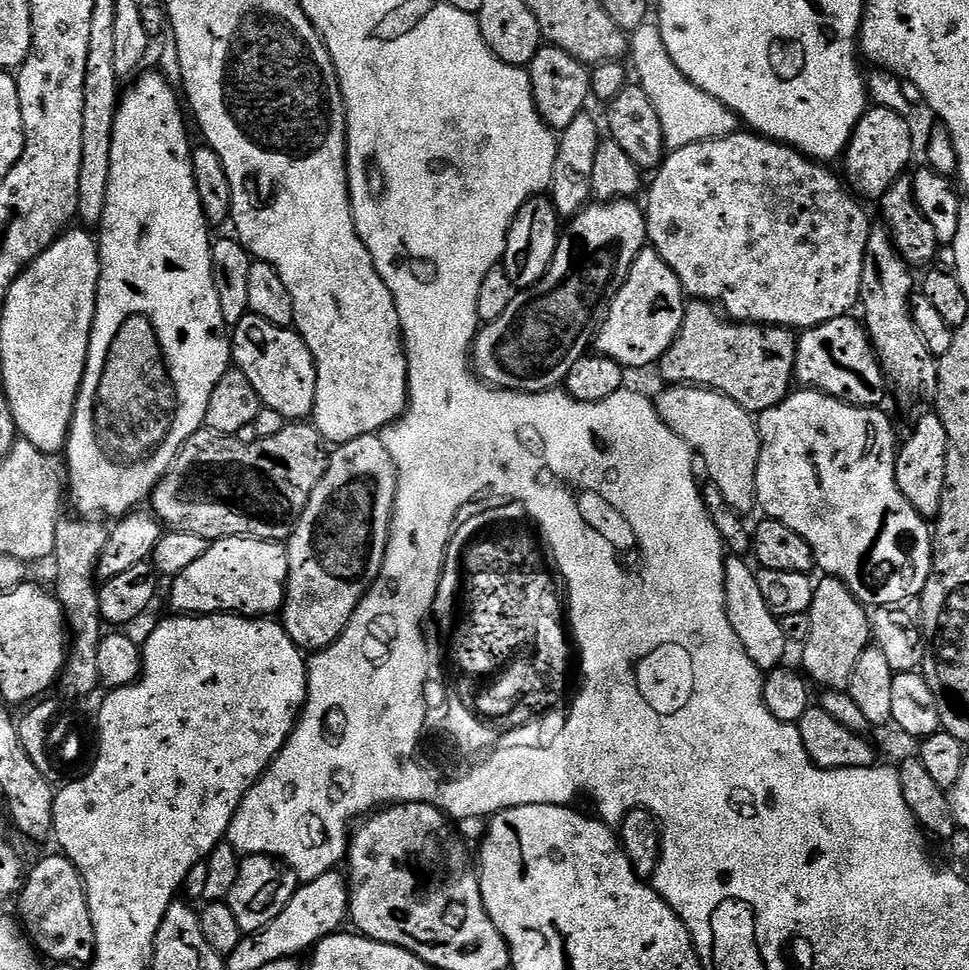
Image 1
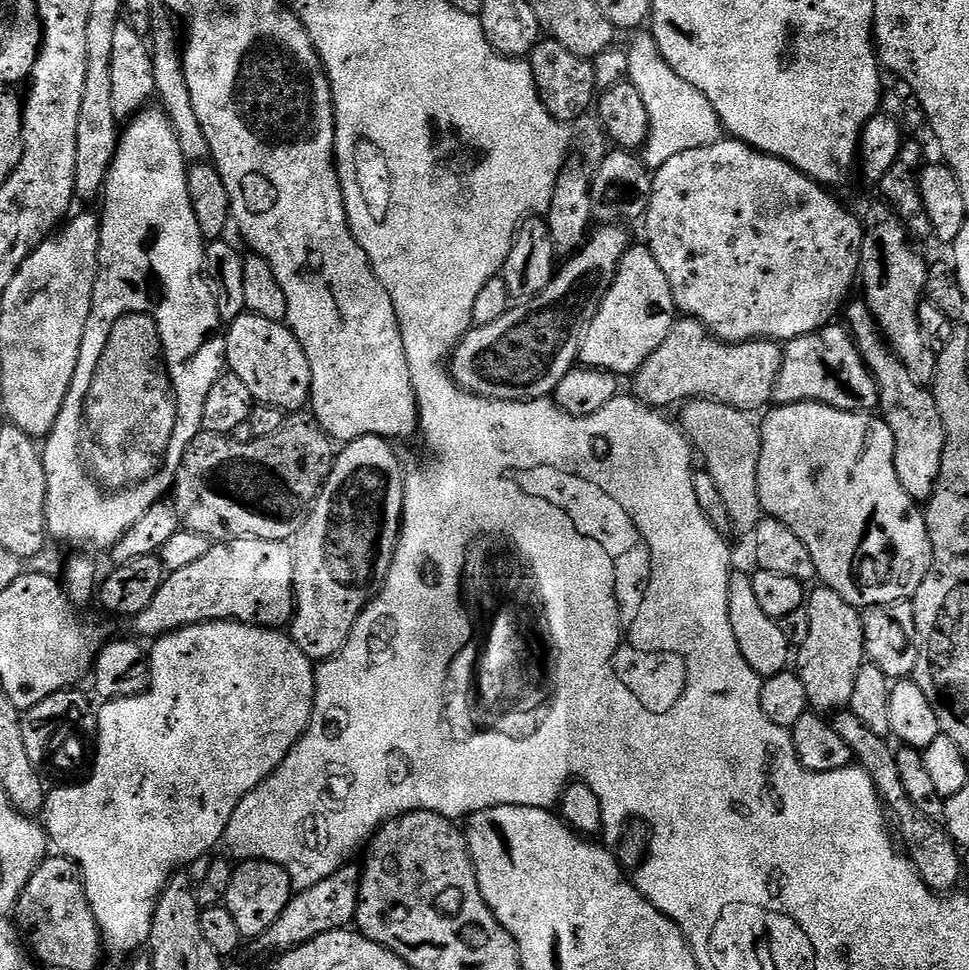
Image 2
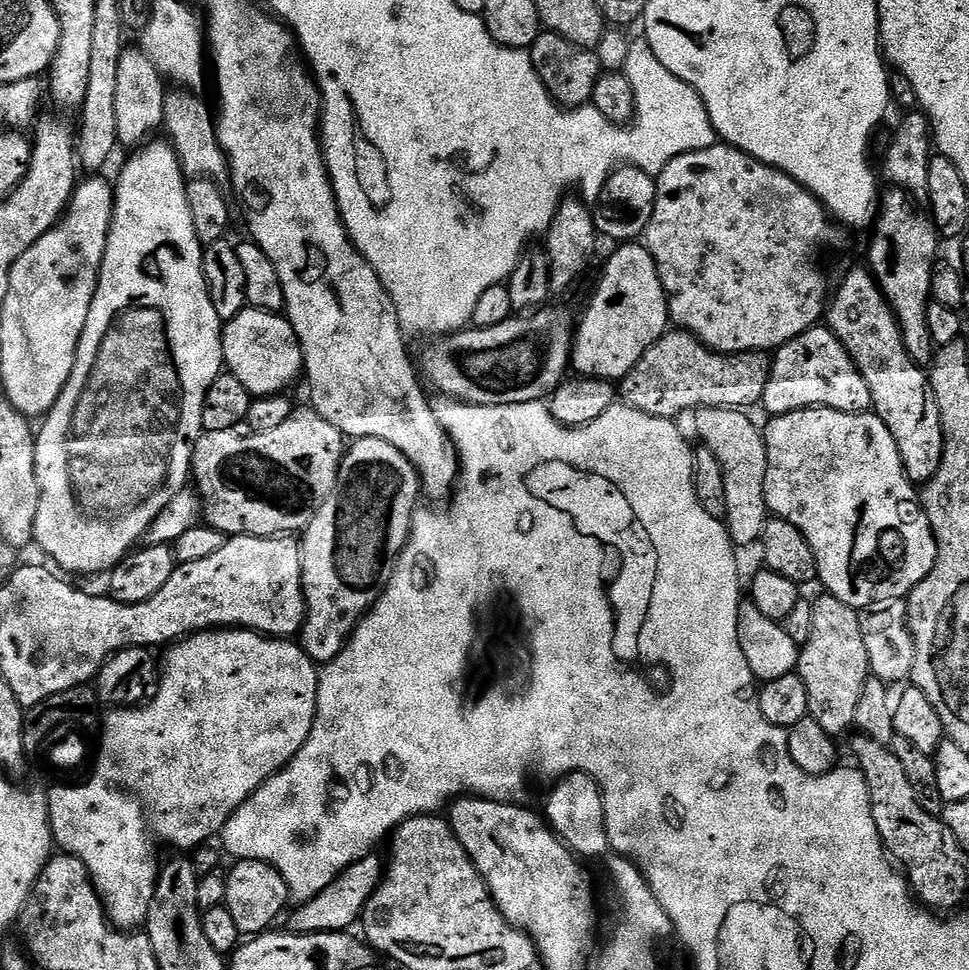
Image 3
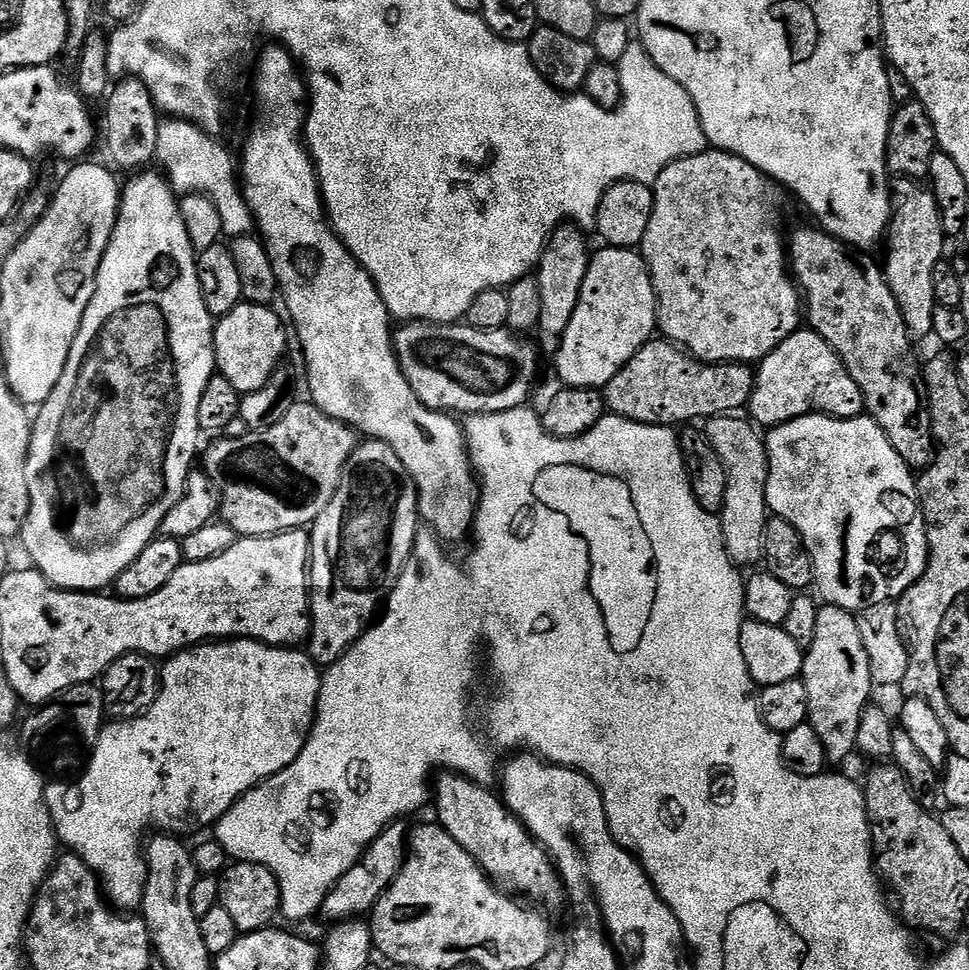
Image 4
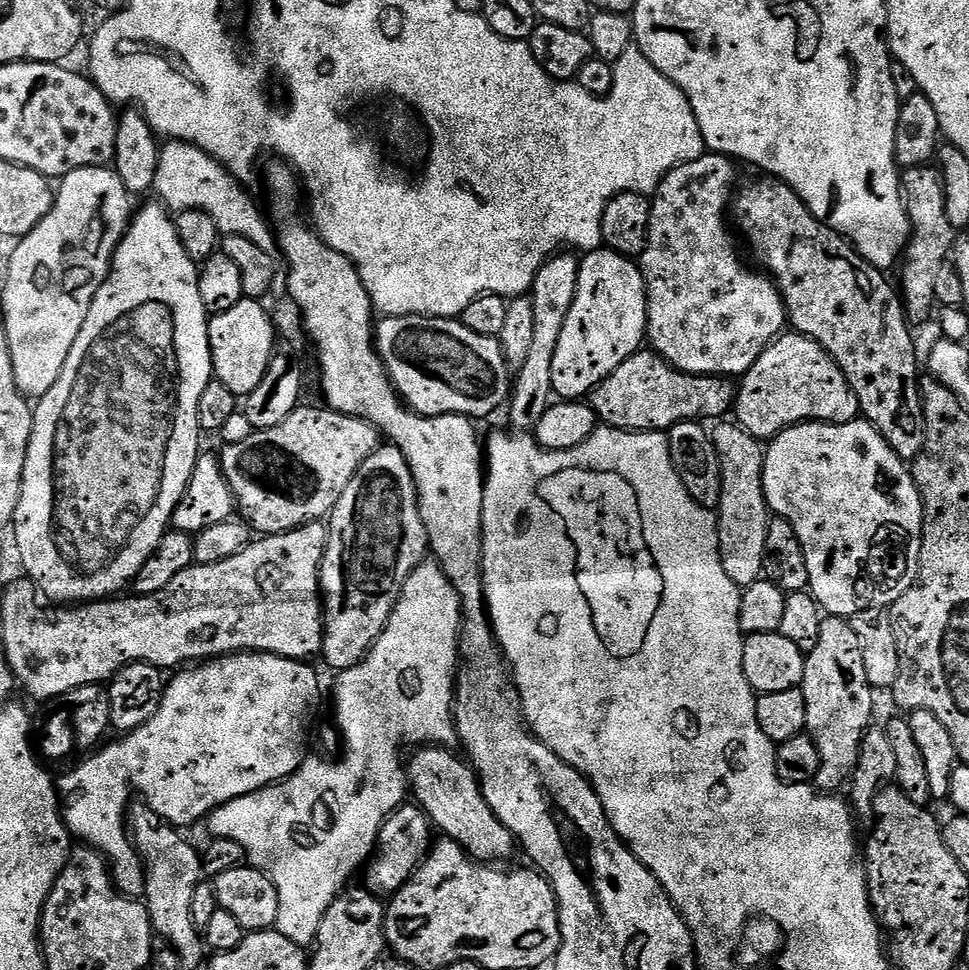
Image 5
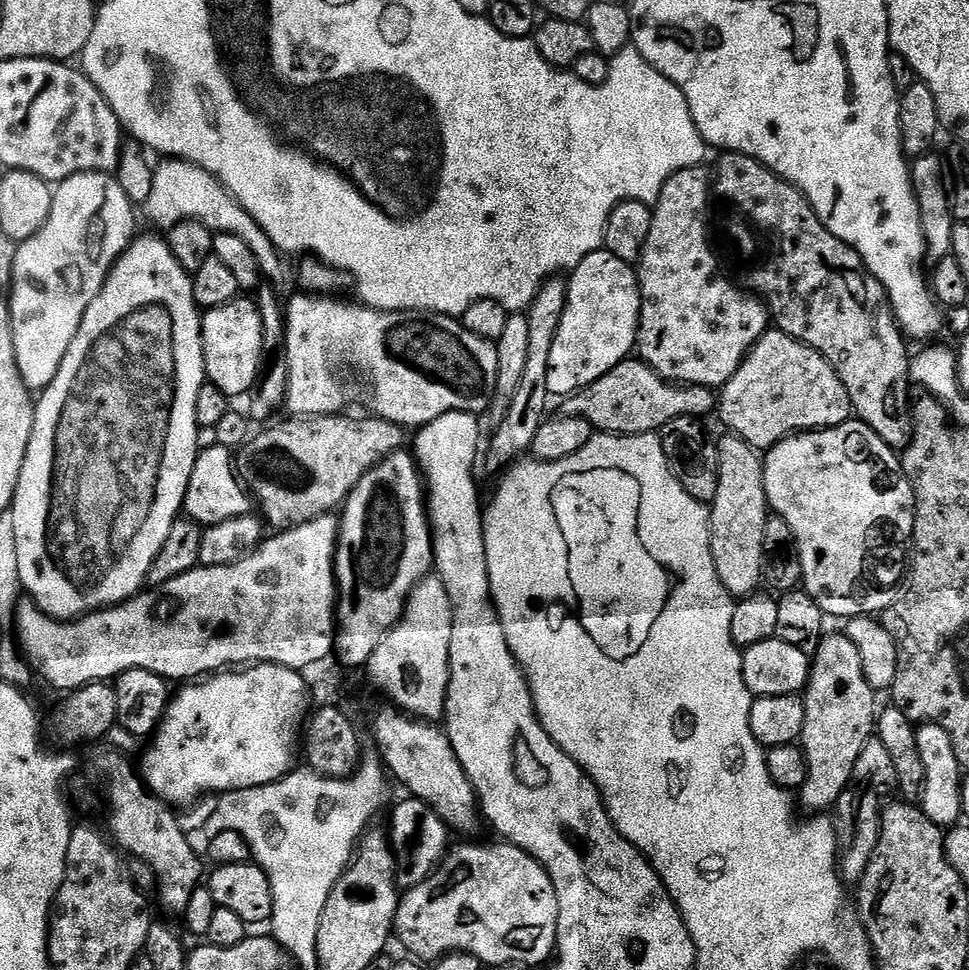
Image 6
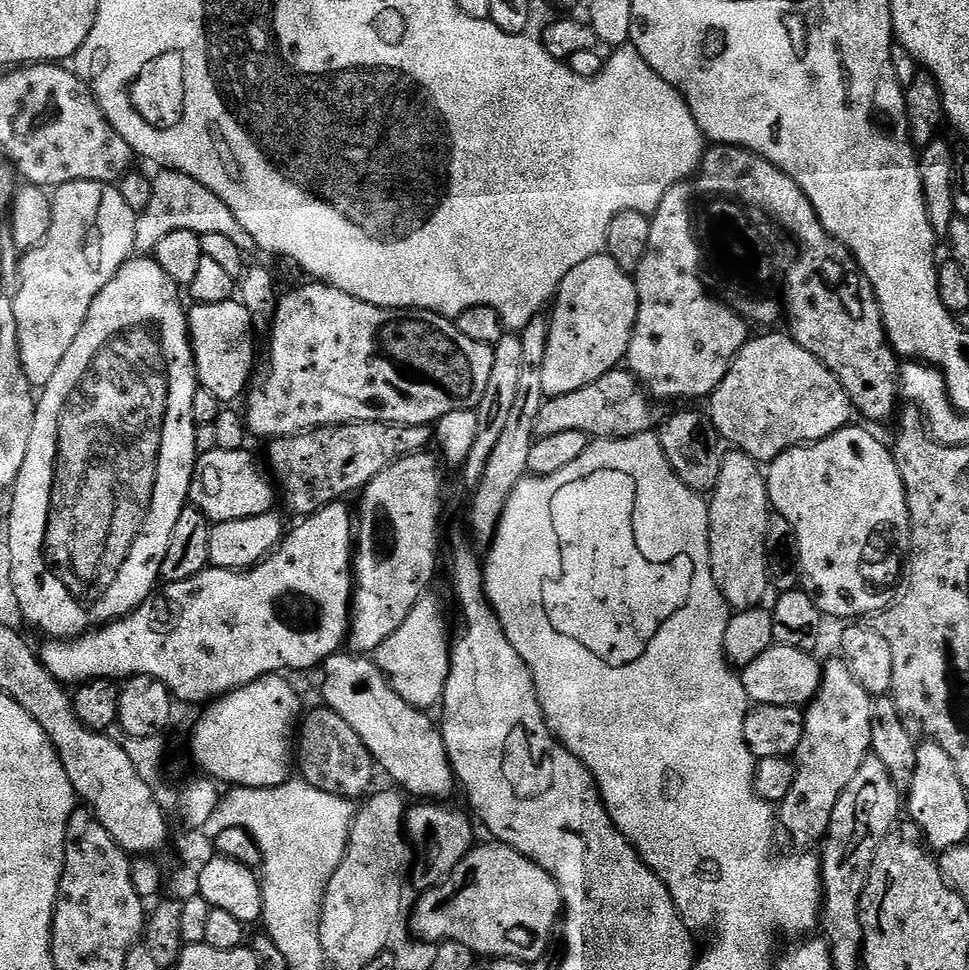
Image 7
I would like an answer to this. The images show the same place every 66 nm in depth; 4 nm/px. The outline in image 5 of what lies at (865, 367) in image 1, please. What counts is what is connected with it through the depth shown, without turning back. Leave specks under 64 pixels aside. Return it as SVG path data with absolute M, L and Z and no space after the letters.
M781 334L772 341L772 345L750 366L750 370L742 377L738 384L736 402L734 405L734 420L740 427L748 431L751 436L761 442L771 441L779 432L785 432L787 428L795 424L807 424L809 422L823 422L825 424L845 424L857 419L861 415L860 403L842 370L808 336L799 334Z

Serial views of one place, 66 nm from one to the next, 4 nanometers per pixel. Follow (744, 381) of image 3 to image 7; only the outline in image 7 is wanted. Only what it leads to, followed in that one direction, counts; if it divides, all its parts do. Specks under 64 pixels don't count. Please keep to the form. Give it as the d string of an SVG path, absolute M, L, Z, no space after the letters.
M623 367L607 372L598 382L582 386L570 394L549 396L538 410L537 437L562 434L562 430L578 430L596 440L625 440L631 436L651 433L657 427L658 416L652 413L653 401L645 387Z

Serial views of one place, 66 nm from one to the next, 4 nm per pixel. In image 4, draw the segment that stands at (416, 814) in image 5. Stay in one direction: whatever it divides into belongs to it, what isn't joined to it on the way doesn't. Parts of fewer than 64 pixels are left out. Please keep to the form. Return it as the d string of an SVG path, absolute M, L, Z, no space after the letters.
M397 822L391 824L377 840L365 851L364 857L355 864L326 894L323 906L320 907L319 915L325 916L328 922L339 922L353 918L363 917L371 913L373 906L382 898L382 894L394 882L394 878L402 870L404 857L408 854L408 833L410 831L407 823Z

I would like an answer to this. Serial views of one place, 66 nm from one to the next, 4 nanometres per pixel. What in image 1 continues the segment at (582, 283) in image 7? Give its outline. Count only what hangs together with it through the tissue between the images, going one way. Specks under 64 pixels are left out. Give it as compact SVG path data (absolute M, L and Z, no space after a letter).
M645 246L630 266L630 272L618 294L608 305L594 336L599 355L614 358L626 370L648 368L666 354L682 326L686 293L674 270L651 246Z

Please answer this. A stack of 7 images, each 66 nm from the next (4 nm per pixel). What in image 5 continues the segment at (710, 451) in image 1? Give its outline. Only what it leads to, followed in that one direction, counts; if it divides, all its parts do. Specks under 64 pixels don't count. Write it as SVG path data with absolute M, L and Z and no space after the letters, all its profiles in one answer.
M720 422L712 432L712 441L720 455L722 494L718 509L720 557L732 581L747 586L761 579L766 554L766 530L770 509L764 497L765 445L735 422Z

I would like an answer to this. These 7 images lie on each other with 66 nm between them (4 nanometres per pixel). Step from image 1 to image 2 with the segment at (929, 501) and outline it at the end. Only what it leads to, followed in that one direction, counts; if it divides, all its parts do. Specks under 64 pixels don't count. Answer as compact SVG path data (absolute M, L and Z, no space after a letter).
M860 298L854 300L846 308L846 327L860 352L862 362L880 387L878 412L886 426L890 426L890 434L894 434L894 470L898 474L898 482L902 482L902 490L906 490L912 500L927 502L934 494L934 486L942 470L942 414L938 414L936 399L931 391L916 381L910 370L906 370L906 366L902 366L900 359L892 353L892 348L880 333L878 322L867 304Z

